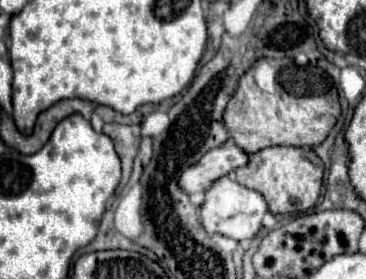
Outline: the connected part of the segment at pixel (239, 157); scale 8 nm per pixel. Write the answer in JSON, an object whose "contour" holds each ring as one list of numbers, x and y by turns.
{"contour":[[226,144,210,150,202,156,196,166,190,166,180,176,180,188,188,194,206,192,218,178,228,176,236,168,242,168,250,162,250,154,236,144]]}

